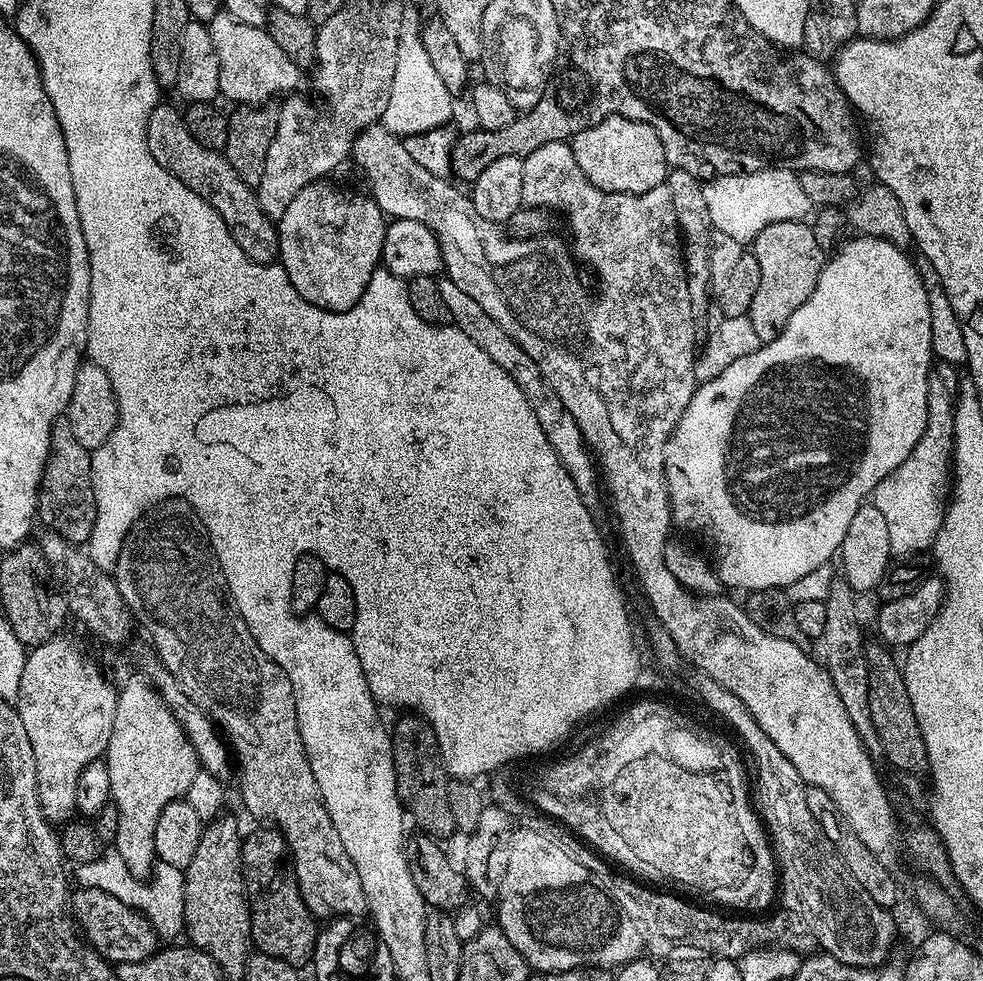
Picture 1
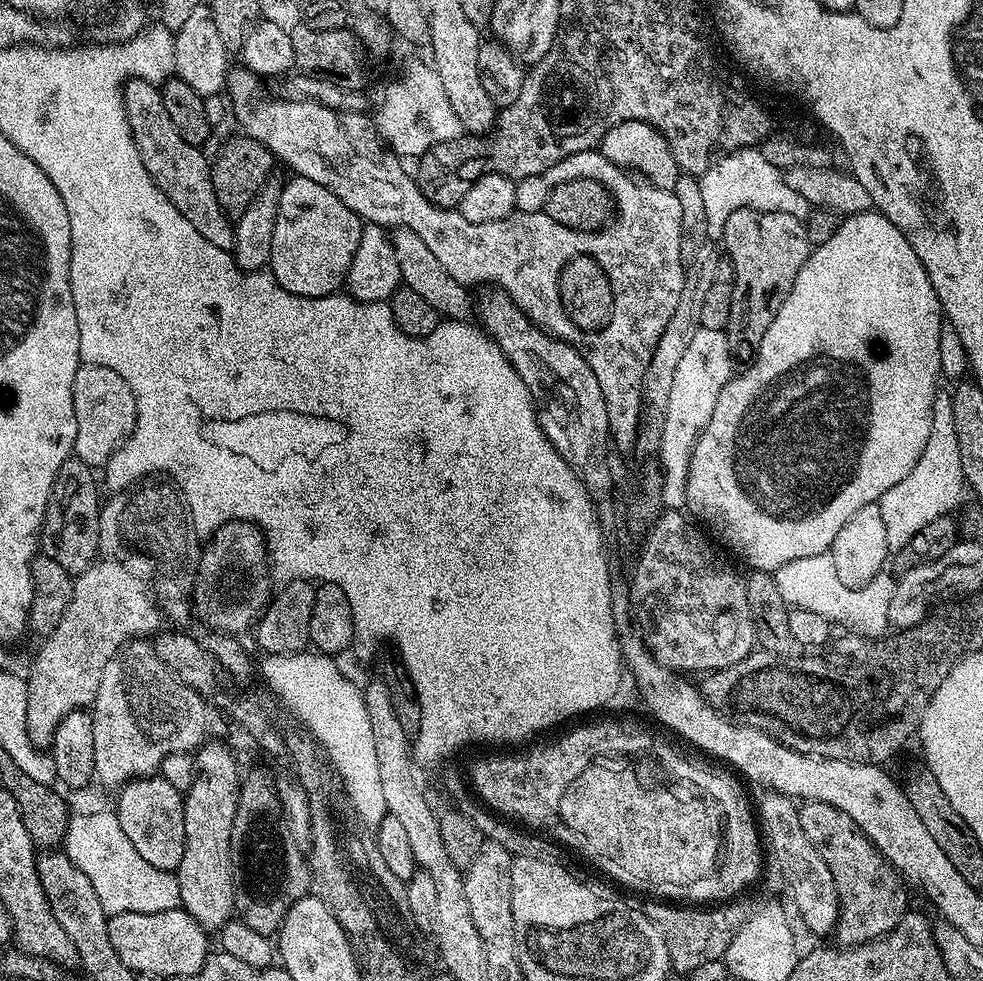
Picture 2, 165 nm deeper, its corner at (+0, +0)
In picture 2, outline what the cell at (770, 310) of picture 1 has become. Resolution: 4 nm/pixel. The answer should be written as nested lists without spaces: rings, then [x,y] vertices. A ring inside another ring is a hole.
[[[739,208],[726,218],[722,252],[733,262],[733,301],[726,331],[728,345],[737,361],[751,361],[760,349],[770,322],[782,310],[782,302],[786,302],[794,278],[798,278],[798,270],[808,261],[809,251],[804,221],[794,218],[794,214]]]

